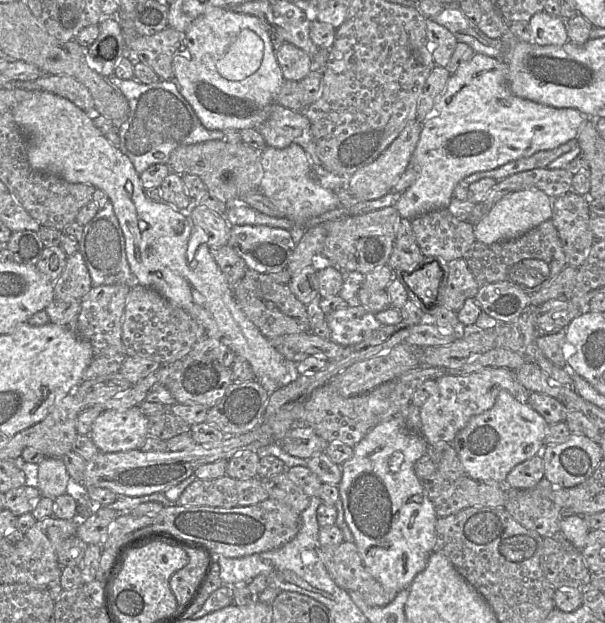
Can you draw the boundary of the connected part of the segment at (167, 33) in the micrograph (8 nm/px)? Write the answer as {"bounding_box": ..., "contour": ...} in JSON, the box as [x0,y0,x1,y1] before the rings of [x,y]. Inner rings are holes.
{"bounding_box":[128,27,185,80],"contour":[[[166,27],[149,36],[137,35],[130,44],[128,57],[150,66],[161,80],[173,80],[173,58],[184,42],[185,33]]]}

